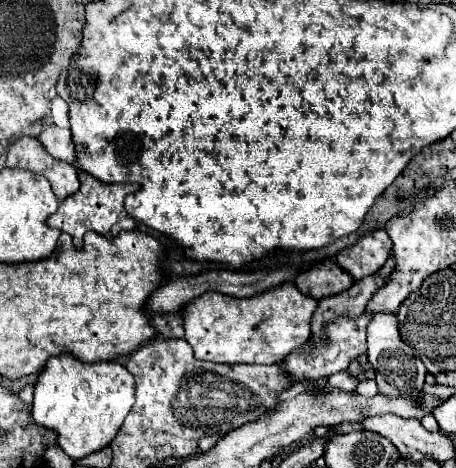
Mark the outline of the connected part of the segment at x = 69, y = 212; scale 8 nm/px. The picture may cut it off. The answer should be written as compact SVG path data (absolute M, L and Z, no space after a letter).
M78 170L78 178L80 178L80 190L60 202L58 210L46 220L50 228L58 228L60 232L70 234L76 248L82 248L82 236L88 230L94 230L108 240L116 238L124 230L134 230L134 220L124 210L124 198L136 192L138 184L104 184L100 180L94 180L94 176L90 176L84 170Z

